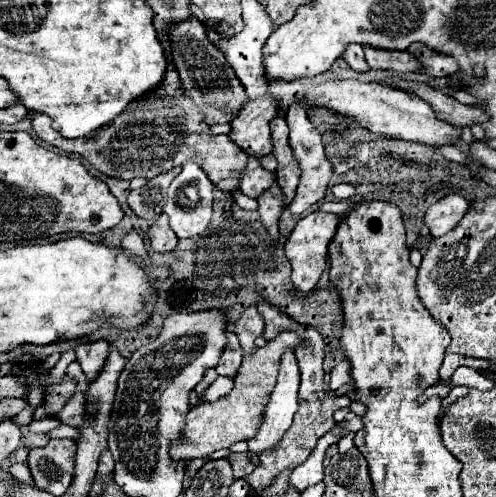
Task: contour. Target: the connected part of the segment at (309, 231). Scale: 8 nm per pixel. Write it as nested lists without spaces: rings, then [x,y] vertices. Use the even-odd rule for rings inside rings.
[[[311,212],[309,216],[301,218],[293,232],[289,234],[285,242],[285,254],[291,262],[291,282],[293,288],[299,292],[311,292],[317,286],[317,280],[327,264],[327,244],[335,234],[335,228],[339,224],[339,216],[335,214],[323,214],[323,212]]]

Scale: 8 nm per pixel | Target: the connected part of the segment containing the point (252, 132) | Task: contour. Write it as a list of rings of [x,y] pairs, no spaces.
[[[265,94],[257,100],[249,100],[239,116],[231,122],[229,138],[249,156],[261,158],[273,152],[271,122],[279,116],[279,100]]]

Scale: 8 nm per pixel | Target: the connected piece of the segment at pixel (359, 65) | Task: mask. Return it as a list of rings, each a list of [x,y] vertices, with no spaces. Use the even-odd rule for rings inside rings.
[[[349,44],[349,46],[345,48],[345,52],[343,52],[341,58],[343,58],[353,70],[359,70],[359,72],[369,70],[369,66],[367,66],[367,62],[365,62],[365,58],[363,58],[363,48],[361,48],[359,44]]]

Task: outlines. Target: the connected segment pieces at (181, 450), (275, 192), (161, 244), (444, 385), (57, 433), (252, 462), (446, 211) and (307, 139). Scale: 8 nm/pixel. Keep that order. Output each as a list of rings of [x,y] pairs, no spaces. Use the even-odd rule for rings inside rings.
[[[281,332],[273,340],[269,340],[263,348],[255,348],[251,354],[247,354],[239,366],[239,372],[233,378],[233,390],[231,394],[219,398],[211,404],[197,404],[189,410],[183,434],[171,442],[171,458],[173,460],[195,460],[205,458],[211,452],[219,448],[229,448],[231,444],[239,440],[247,440],[255,436],[259,424],[261,424],[261,412],[265,402],[269,400],[271,388],[275,386],[279,360],[283,354],[283,348],[295,350],[299,344],[299,338],[293,332]]]
[[[277,180],[257,198],[261,222],[265,224],[265,228],[269,230],[269,234],[271,234],[273,240],[277,240],[277,236],[279,236],[279,232],[277,232],[277,222],[279,222],[281,212],[285,210],[283,198],[285,198],[285,196],[283,196],[283,190],[281,190],[281,186],[277,184]]]
[[[161,214],[161,216],[155,220],[155,224],[151,226],[151,230],[149,230],[149,242],[151,242],[153,252],[159,252],[159,254],[171,252],[171,250],[177,246],[179,238],[177,238],[175,232],[171,230],[169,220],[167,220],[165,214]]]
[[[441,380],[437,386],[431,386],[431,388],[427,388],[427,390],[425,390],[425,394],[419,398],[419,402],[427,400],[427,398],[429,398],[429,396],[433,396],[433,394],[437,394],[437,396],[445,398],[445,396],[449,394],[449,380]]]
[[[59,424],[55,430],[47,432],[47,436],[49,438],[73,438],[75,440],[79,436],[79,432],[77,432],[77,428],[71,428],[67,424]]]
[[[249,452],[229,454],[227,460],[229,460],[231,466],[233,466],[235,478],[245,478],[245,476],[249,476],[249,474],[255,470],[255,466],[259,464],[259,458],[257,458],[257,456],[251,456]]]
[[[447,194],[437,200],[425,214],[425,224],[431,230],[431,236],[443,236],[453,230],[469,210],[469,200],[459,194]]]
[[[291,104],[285,112],[285,120],[287,120],[287,126],[289,126],[289,146],[293,150],[295,160],[299,162],[299,168],[301,168],[301,180],[299,180],[293,202],[289,204],[289,210],[293,214],[303,214],[309,208],[313,208],[325,196],[325,190],[327,190],[329,180],[331,180],[331,164],[325,158],[321,134],[307,120],[307,108],[303,104]]]

